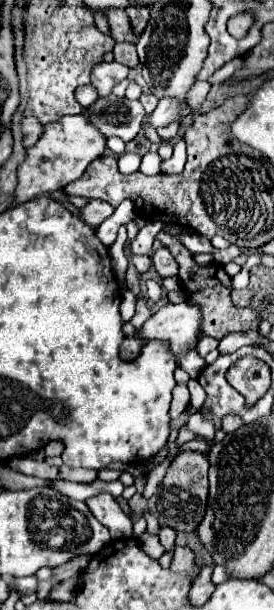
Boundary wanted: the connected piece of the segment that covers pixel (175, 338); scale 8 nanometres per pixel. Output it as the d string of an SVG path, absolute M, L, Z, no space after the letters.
M190 302L166 304L152 318L146 320L146 324L134 337L125 338L120 346L120 355L123 360L129 360L140 353L146 340L168 340L172 346L172 352L178 360L178 366L182 370L186 370L192 380L196 380L206 366L204 358L200 358L196 352L196 344L198 344L200 334L202 334L202 308L198 304L190 304Z

